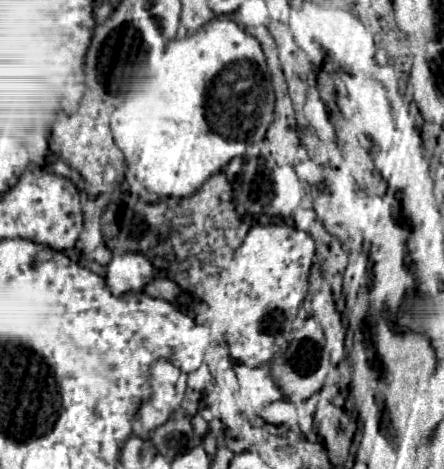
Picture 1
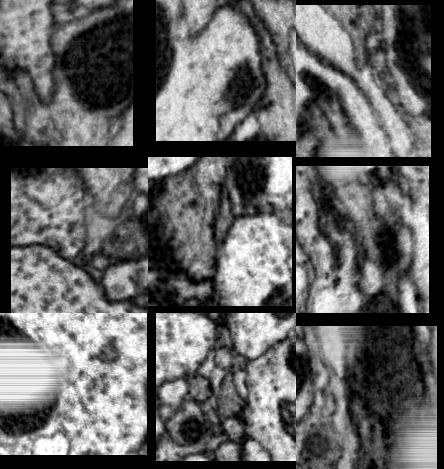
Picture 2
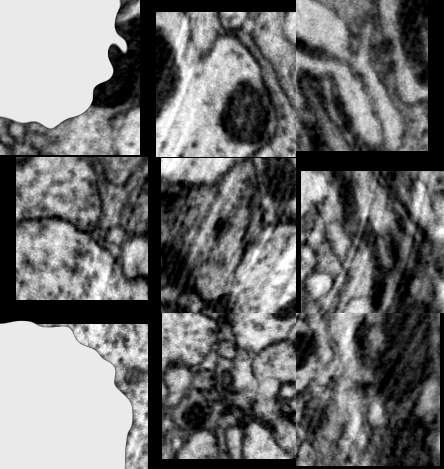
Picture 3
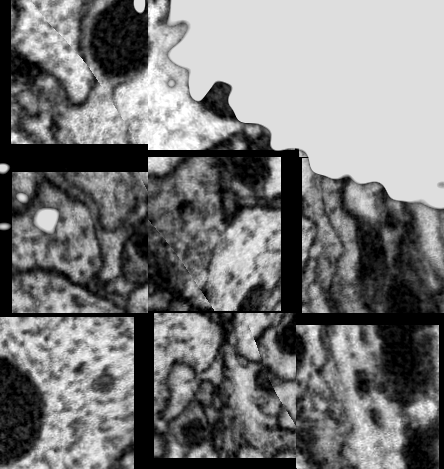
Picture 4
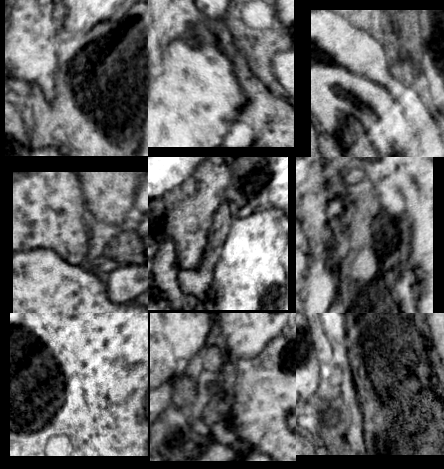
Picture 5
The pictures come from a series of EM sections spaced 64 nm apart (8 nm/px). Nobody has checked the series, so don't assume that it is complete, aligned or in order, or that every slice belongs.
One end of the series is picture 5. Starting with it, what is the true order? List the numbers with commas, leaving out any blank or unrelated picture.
5, 2, 3, 4, 1

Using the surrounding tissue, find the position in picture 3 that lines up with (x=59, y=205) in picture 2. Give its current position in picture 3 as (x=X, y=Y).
(x=64, y=173)

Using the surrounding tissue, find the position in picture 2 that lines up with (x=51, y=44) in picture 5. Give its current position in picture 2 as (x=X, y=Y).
(x=41, y=30)

